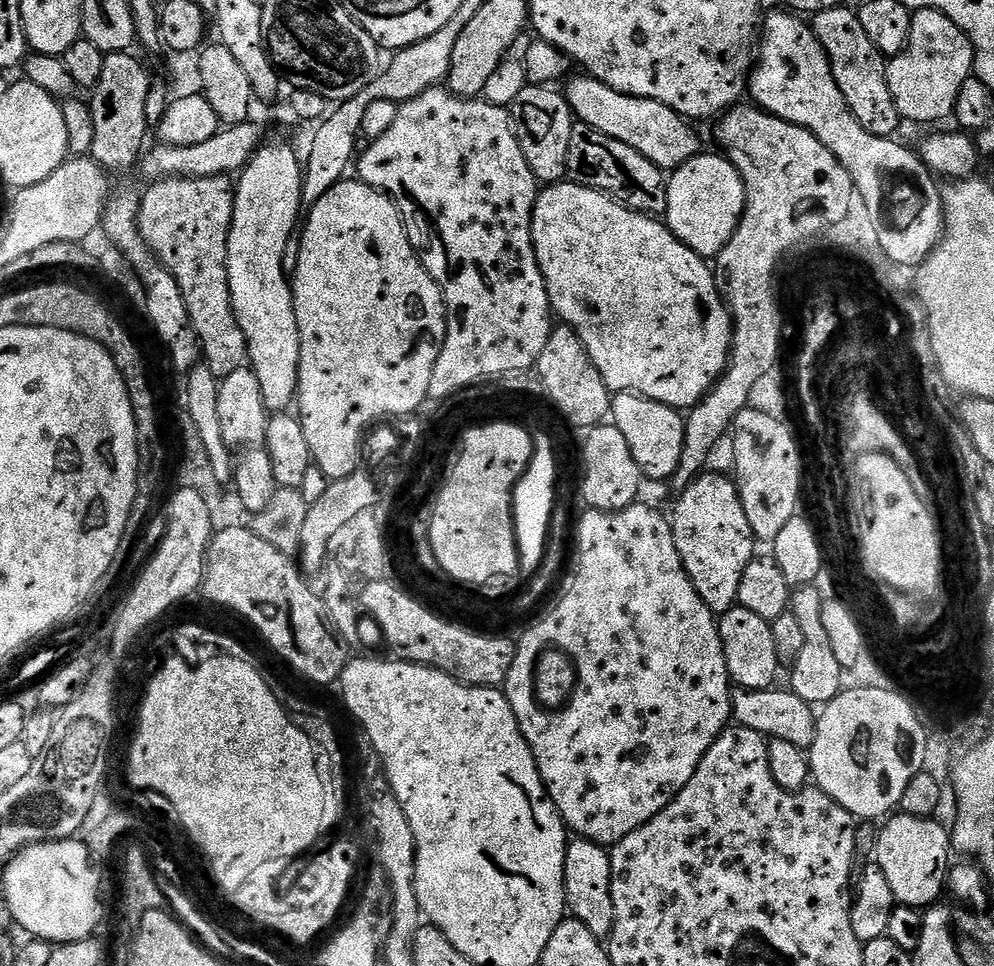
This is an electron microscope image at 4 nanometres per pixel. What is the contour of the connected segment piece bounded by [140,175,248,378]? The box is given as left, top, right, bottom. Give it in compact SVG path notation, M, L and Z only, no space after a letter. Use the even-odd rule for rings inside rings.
M227 175L197 180L169 178L147 186L140 196L142 238L178 282L208 368L217 378L234 374L234 370L245 367L248 347L232 309L228 285L233 181Z

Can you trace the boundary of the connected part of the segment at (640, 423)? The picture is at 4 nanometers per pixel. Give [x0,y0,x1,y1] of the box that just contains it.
[610,392,685,481]

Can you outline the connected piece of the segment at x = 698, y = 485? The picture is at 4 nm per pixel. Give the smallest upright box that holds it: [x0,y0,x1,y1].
[670,471,758,614]

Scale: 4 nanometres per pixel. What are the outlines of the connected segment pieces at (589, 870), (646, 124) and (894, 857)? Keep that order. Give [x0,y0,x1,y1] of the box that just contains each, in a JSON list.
[[564,838,614,942],[563,75,701,170],[874,812,954,910]]

